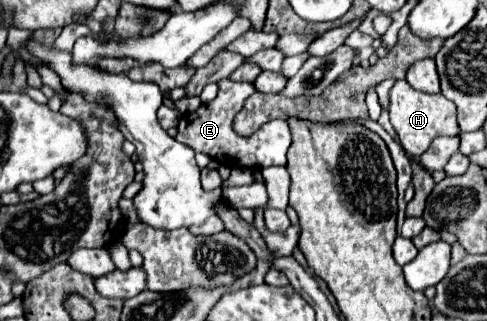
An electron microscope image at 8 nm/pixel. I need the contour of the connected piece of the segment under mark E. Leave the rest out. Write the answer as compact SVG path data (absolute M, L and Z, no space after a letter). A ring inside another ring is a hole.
M224 78L218 82L218 96L202 104L198 110L188 112L180 118L176 140L192 146L194 152L204 152L214 160L224 160L230 168L250 168L250 170L262 170L266 166L284 166L286 164L286 150L290 146L290 128L286 120L270 120L268 124L262 124L252 136L240 136L234 132L234 116L244 106L244 100L256 92L252 82L234 82L230 78Z

